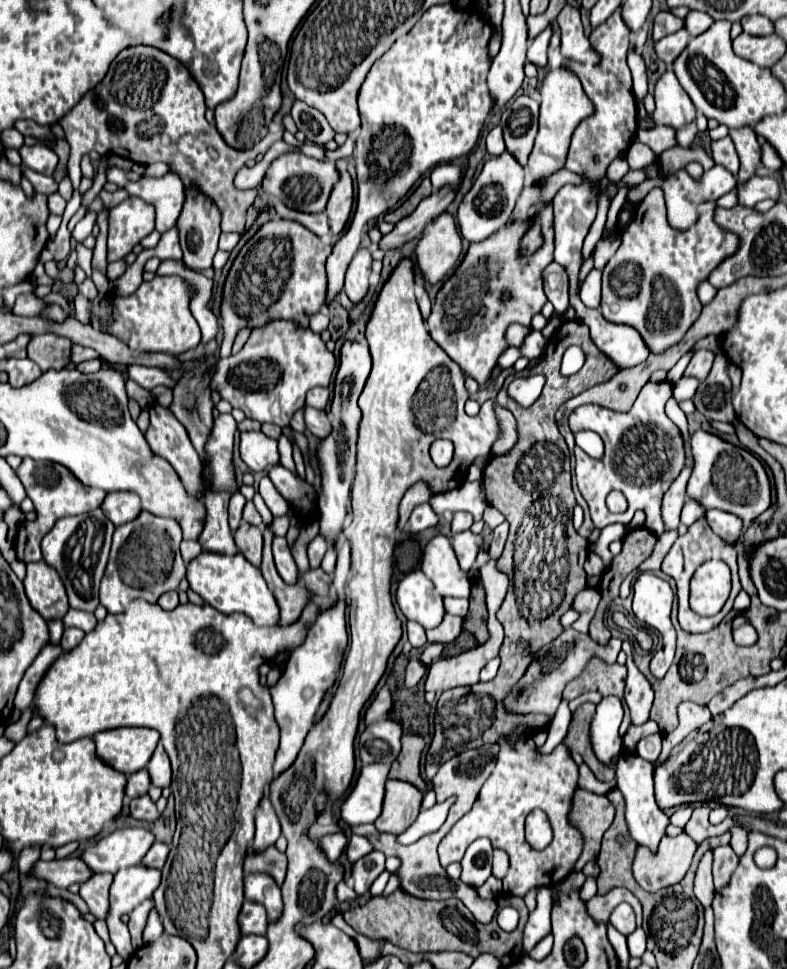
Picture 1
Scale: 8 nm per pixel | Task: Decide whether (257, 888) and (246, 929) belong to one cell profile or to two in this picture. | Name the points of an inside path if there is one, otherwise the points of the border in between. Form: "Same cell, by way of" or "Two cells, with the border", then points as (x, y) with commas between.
Two cells, with the border (244, 900), (260, 903), (266, 909), (268, 924)

